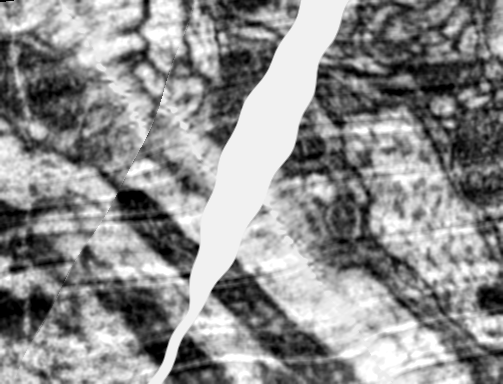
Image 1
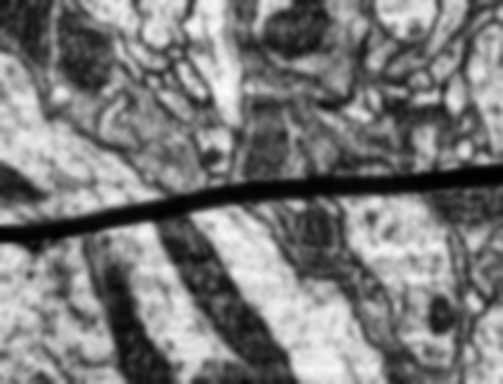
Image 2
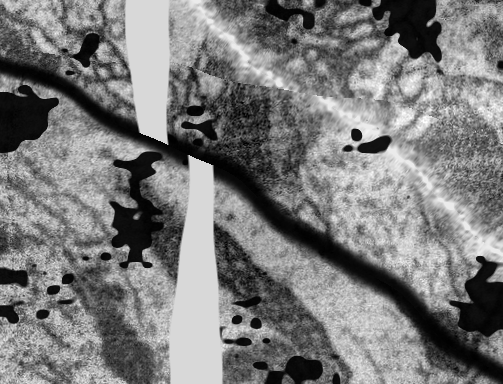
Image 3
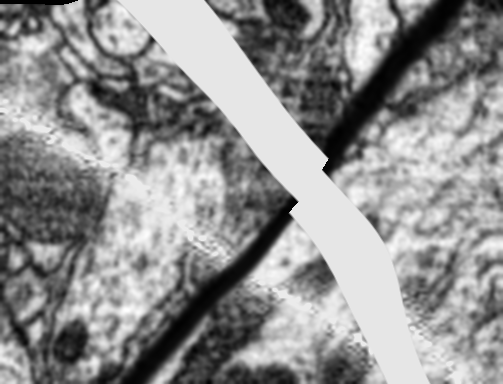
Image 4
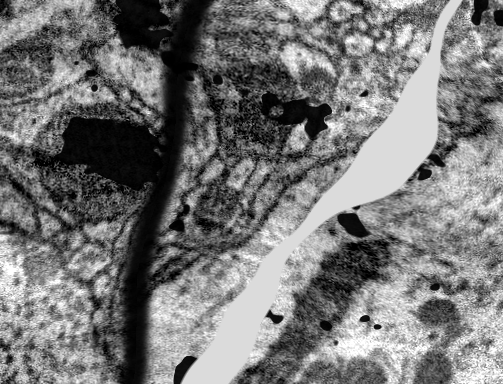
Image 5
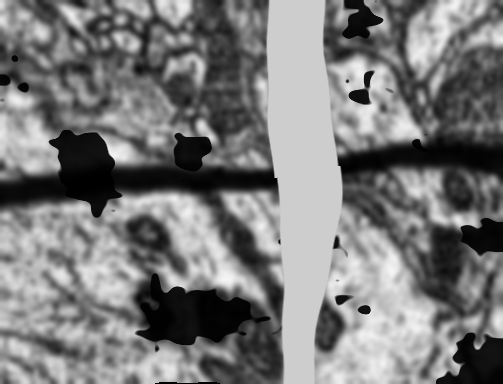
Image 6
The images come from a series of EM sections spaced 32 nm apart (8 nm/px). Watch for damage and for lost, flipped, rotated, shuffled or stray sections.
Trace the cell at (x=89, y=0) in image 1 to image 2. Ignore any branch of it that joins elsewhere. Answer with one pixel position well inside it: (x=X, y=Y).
(x=163, y=0)

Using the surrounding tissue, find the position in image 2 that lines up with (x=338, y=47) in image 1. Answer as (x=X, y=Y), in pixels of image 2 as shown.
(x=343, y=89)

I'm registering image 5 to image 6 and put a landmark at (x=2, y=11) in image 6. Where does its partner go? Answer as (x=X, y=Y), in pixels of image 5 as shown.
(x=479, y=39)

